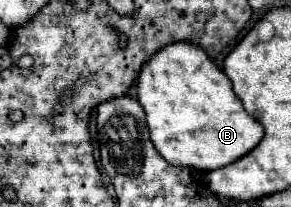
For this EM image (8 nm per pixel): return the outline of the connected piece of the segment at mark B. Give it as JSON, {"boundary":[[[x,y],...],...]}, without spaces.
{"boundary":[[[187,42],[165,46],[143,66],[137,94],[147,114],[151,142],[175,166],[207,172],[223,168],[249,154],[265,134],[263,126],[245,112],[225,72],[201,48]]]}

